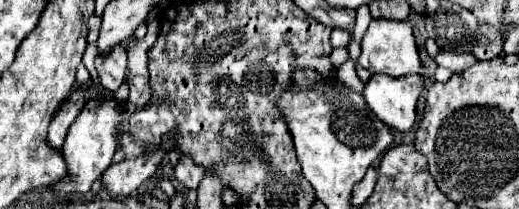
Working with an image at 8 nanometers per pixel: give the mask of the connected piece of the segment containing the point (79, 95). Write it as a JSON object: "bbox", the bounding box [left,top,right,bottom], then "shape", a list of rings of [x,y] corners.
{"bbox":[47,89,87,149],"shape":[[[75,89],[67,97],[67,101],[59,107],[59,111],[55,113],[55,117],[53,117],[51,125],[49,125],[49,133],[47,133],[47,141],[49,141],[49,145],[53,149],[61,149],[69,125],[73,123],[73,119],[81,113],[81,109],[85,105],[85,95],[87,95],[87,91]]]}

